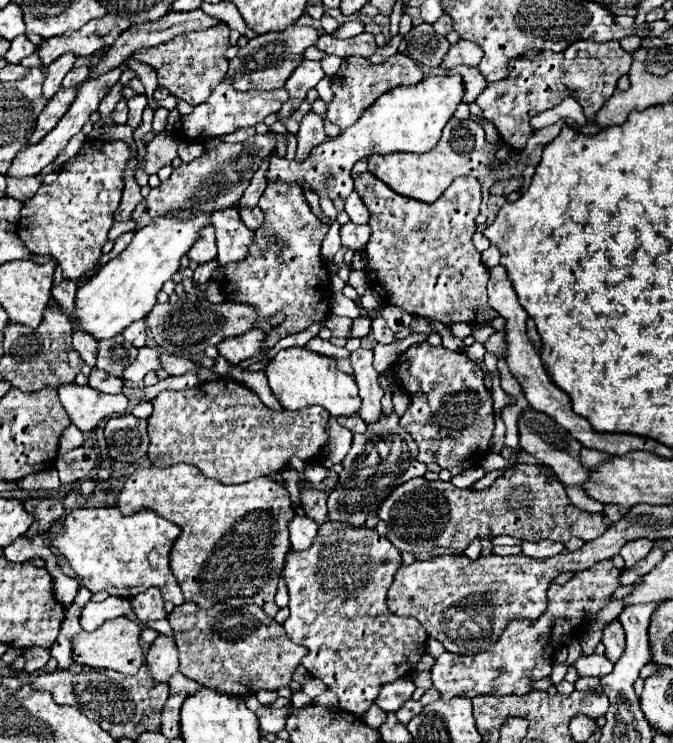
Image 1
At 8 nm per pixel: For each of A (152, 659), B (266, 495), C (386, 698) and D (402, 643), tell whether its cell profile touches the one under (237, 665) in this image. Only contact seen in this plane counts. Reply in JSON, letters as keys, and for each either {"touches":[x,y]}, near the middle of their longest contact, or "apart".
{"A":{"touches":[178,654]},"B":{"touches":[223,602]},"C":"apart","D":{"touches":[295,643]}}

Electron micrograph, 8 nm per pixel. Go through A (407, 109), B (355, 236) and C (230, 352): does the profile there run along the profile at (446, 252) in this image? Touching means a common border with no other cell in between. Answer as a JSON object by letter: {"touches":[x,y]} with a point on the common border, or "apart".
{"A":{"touches":[353,179]},"B":{"touches":[369,237]},"C":"apart"}

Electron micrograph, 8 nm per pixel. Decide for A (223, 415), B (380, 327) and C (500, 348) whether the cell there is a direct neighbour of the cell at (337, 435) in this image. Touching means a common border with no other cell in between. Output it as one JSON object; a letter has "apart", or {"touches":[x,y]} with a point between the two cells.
{"A":{"touches":[328,439]},"B":"apart","C":"apart"}

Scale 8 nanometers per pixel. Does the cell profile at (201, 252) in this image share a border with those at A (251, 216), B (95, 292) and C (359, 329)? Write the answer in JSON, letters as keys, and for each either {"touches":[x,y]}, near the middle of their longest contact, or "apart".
{"A":"apart","B":{"touches":[197,239]},"C":"apart"}

